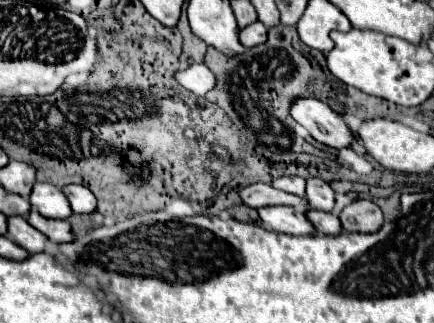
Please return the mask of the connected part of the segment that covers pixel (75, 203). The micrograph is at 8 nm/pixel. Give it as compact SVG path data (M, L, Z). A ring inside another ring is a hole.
M66 185L64 195L68 197L74 213L92 213L96 211L96 197L84 185Z

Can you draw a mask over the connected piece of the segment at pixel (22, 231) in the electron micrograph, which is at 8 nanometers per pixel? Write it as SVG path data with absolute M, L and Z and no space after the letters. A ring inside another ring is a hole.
M12 217L8 219L8 237L24 247L28 253L42 253L44 245L48 241L46 235L42 235L38 229L34 229L26 217Z

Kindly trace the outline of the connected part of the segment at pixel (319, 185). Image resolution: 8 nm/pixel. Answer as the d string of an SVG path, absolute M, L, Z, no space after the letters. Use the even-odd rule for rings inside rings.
M316 177L308 179L306 199L312 205L312 209L320 209L320 211L332 211L334 209L334 191L322 179L316 179Z

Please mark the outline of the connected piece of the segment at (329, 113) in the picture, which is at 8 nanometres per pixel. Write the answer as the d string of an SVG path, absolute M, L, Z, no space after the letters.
M302 97L292 105L292 117L308 129L308 133L326 147L344 149L352 147L354 133L344 123L342 115L314 97Z

